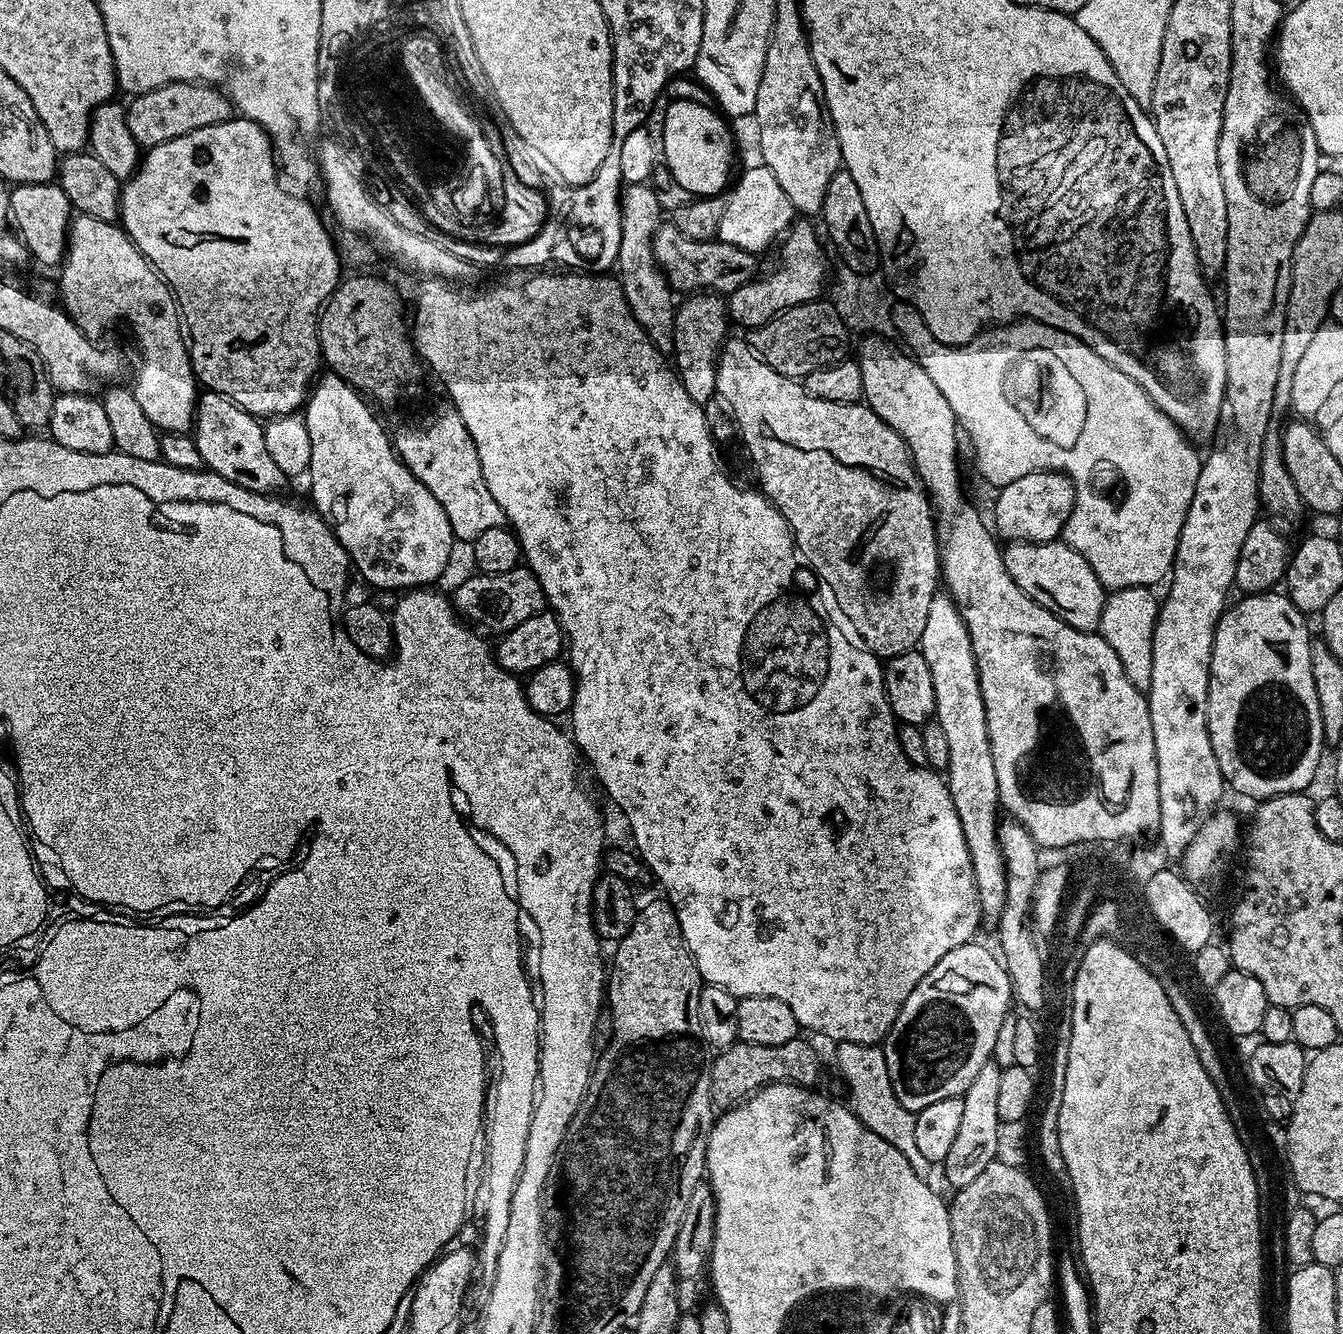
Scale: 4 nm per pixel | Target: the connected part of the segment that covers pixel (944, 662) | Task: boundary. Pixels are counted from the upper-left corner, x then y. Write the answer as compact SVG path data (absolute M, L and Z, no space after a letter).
M938 590L934 598L930 598L930 615L926 617L918 650L922 658L926 658L926 666L930 666L930 678L934 678L934 723L942 726L946 742L950 745L946 779L950 798L954 798L954 810L958 810L958 822L962 822L962 834L966 834L966 846L970 850L980 915L985 921L995 922L1004 909L1008 877L998 842L998 829L1002 823L998 774L994 774L994 754L990 754L986 706L982 702L974 646L970 642L966 622L962 622L962 614L958 614L958 606L946 590Z

